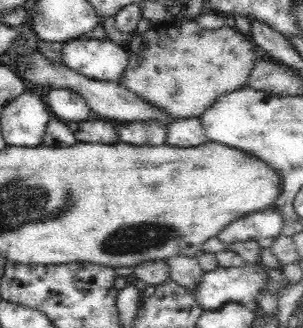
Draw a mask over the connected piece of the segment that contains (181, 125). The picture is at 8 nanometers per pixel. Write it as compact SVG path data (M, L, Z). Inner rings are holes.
M200 117L173 119L168 124L166 140L168 146L192 148L209 141Z

